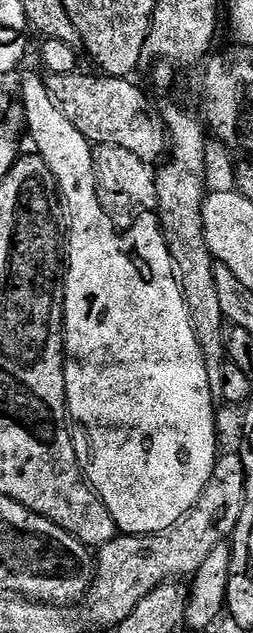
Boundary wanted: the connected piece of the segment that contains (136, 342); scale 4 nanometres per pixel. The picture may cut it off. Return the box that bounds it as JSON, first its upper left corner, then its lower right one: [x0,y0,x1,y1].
[20,75,218,535]

